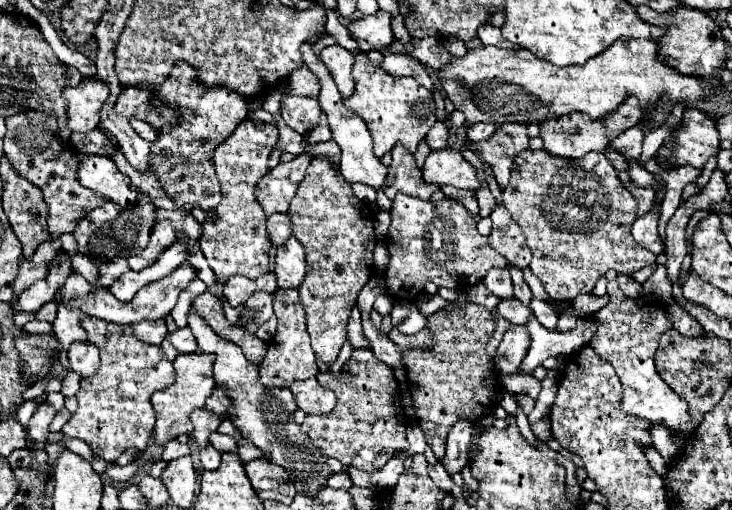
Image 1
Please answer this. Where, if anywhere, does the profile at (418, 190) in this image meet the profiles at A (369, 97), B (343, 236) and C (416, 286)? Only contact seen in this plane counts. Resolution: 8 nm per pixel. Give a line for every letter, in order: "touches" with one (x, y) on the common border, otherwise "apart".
A: touches (403, 146)
B: apart
C: touches (411, 196)

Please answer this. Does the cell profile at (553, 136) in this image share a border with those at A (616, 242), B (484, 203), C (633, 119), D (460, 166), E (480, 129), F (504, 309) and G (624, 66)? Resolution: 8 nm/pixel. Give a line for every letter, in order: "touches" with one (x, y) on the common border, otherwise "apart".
A: touches (570, 158)
B: apart
C: touches (606, 131)
D: apart
E: apart
F: apart
G: touches (572, 112)

